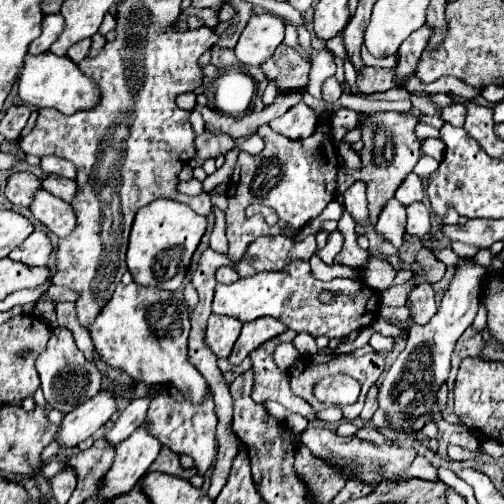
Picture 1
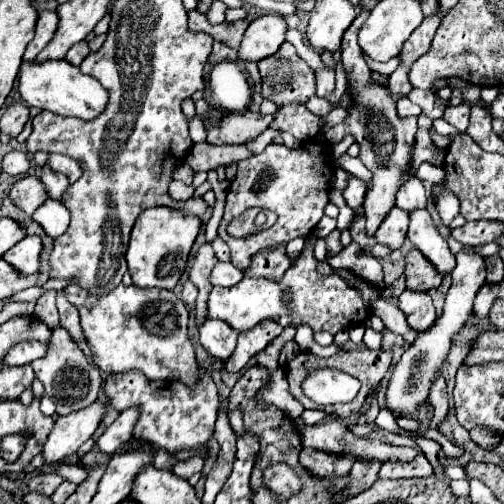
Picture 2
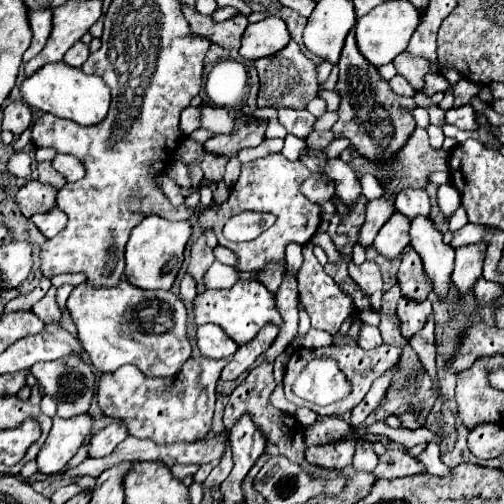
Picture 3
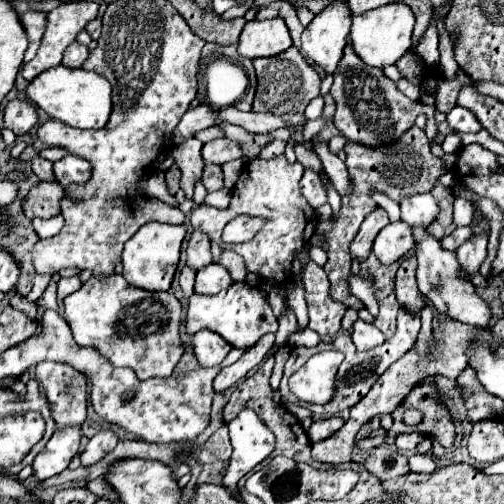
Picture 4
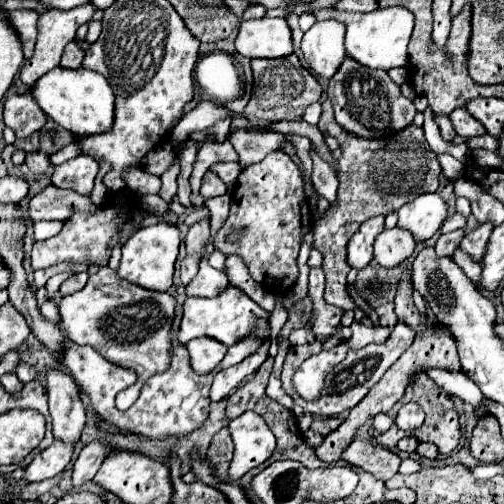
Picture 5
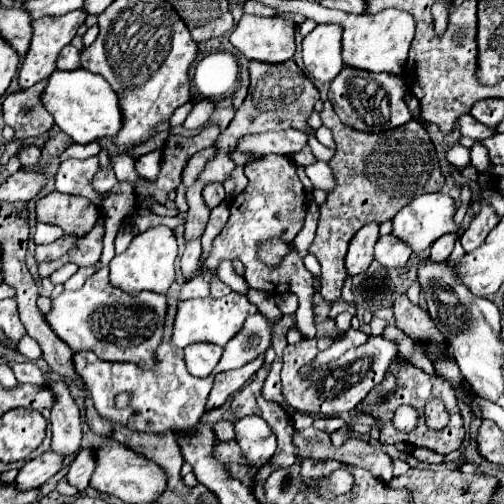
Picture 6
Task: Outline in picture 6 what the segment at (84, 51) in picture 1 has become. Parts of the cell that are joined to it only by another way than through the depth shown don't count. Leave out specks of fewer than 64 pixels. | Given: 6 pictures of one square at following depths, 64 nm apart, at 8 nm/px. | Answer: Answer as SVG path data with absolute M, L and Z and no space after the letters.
M68 44L60 56L58 56L58 70L78 70L80 68L80 50L76 50L72 44Z

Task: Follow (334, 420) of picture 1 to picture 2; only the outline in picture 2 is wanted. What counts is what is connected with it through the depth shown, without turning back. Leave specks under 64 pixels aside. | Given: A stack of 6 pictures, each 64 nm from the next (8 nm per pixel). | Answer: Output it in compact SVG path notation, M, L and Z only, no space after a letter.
M304 410L304 414L300 416L306 424L320 424L326 418L332 418L332 414L324 412L324 410Z

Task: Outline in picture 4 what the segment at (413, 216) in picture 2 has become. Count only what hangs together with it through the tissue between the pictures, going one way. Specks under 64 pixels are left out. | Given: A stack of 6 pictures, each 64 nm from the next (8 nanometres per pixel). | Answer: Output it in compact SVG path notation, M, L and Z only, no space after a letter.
M412 228L414 240L416 240L416 258L418 258L418 270L416 270L416 280L420 292L436 306L438 312L450 312L452 318L470 324L470 326L488 326L490 320L490 308L488 304L476 294L472 282L460 278L458 270L458 260L454 252L448 252L446 248L440 248L440 240L432 236L426 228Z

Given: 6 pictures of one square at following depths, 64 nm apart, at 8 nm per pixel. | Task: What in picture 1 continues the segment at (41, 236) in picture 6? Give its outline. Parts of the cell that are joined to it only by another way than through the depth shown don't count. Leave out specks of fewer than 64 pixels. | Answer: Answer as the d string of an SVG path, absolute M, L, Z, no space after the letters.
M38 188L32 196L30 210L36 220L40 220L50 232L64 238L72 228L76 228L76 214L72 212L72 206L58 196L52 196L46 188Z

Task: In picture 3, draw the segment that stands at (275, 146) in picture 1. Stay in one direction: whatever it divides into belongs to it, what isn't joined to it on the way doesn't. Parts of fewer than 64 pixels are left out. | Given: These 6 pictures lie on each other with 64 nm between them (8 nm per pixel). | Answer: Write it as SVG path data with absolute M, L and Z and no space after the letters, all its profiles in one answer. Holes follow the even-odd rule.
M276 152L276 154L268 154L264 158L258 158L254 162L248 162L248 164L242 164L242 174L238 178L238 182L230 188L230 196L228 200L220 206L220 210L216 210L216 206L210 206L208 210L202 212L202 226L204 228L212 228L214 226L214 232L218 236L218 242L226 248L230 248L238 262L236 262L236 268L240 272L254 272L254 270L260 270L264 268L266 262L270 260L284 260L284 248L286 244L290 242L298 242L298 244L306 244L318 224L320 224L320 204L316 202L310 202L302 192L300 192L300 186L302 182L310 176L312 172L306 168L306 164L302 160L288 160L282 152ZM244 211L256 211L256 212L272 212L276 216L276 222L274 226L271 226L266 232L262 232L258 238L250 240L250 242L228 242L222 234L222 228L224 224L234 216L234 214L240 214Z

